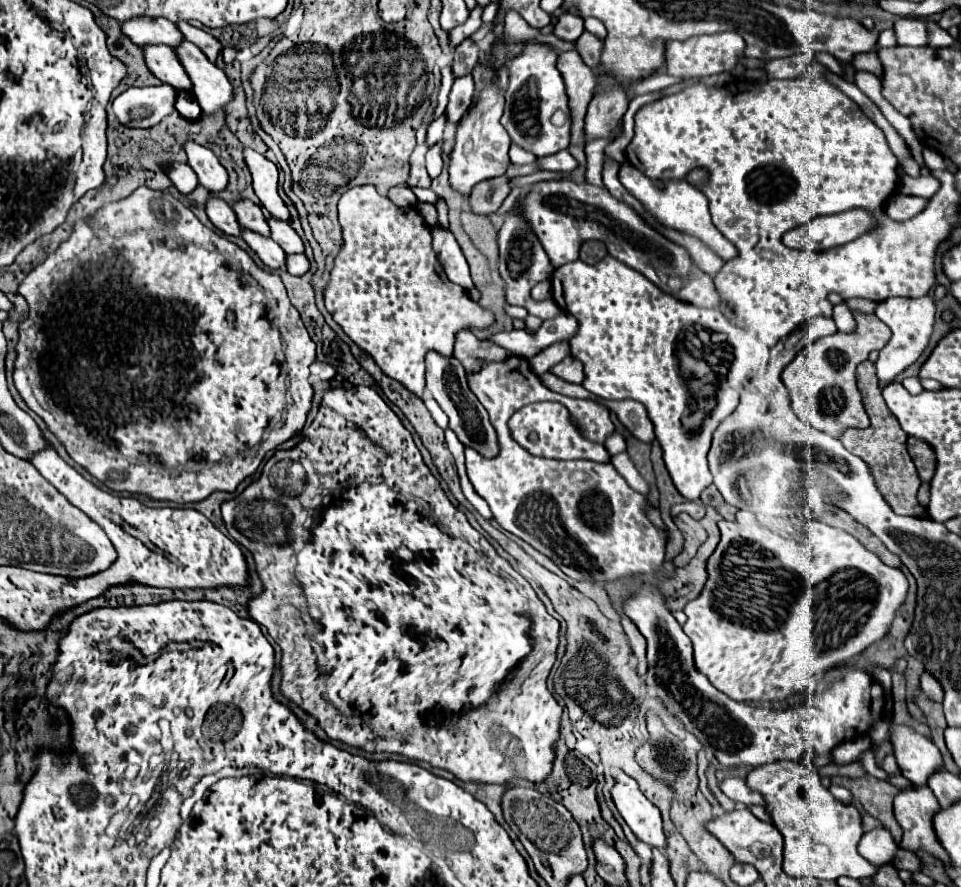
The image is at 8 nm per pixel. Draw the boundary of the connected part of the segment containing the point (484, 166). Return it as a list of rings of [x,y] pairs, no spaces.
[[[495,78],[489,90],[481,90],[475,108],[457,126],[457,144],[451,152],[449,180],[451,180],[451,186],[465,196],[469,196],[471,188],[477,182],[501,176],[507,170],[507,162],[509,162],[507,152],[509,152],[511,138],[499,122],[501,114],[503,114],[503,92],[497,88],[497,78]]]

